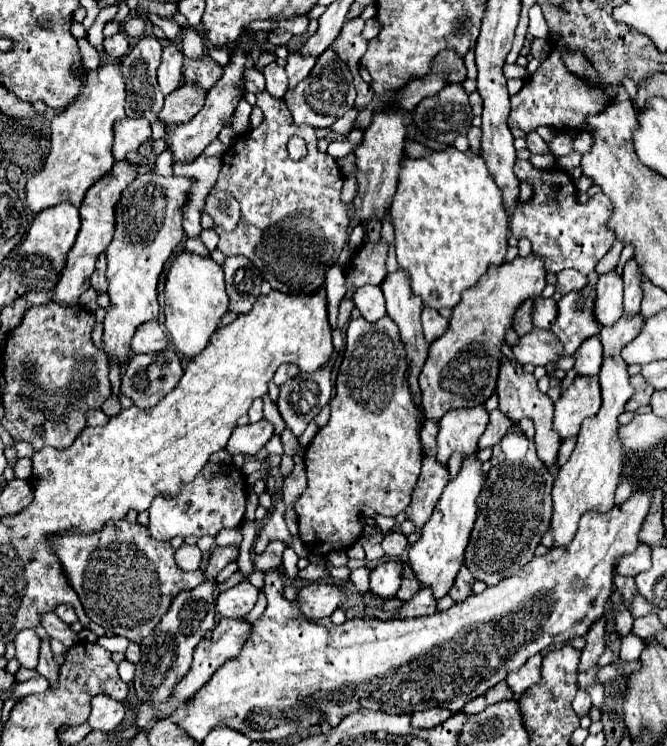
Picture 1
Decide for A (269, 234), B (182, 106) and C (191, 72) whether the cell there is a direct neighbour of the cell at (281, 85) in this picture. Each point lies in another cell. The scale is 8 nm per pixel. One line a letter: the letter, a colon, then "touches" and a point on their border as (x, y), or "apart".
A: touches (271, 95)
B: apart
C: apart

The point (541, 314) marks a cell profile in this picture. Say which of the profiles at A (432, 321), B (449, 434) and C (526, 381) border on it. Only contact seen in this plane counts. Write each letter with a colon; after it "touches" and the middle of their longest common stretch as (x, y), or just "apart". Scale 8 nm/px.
A: apart
B: apart
C: apart

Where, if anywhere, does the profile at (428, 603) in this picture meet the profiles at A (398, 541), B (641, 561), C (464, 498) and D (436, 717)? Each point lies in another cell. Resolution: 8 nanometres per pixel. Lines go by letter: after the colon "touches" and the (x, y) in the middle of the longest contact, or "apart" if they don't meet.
A: apart
B: apart
C: touches (431, 592)
D: apart

